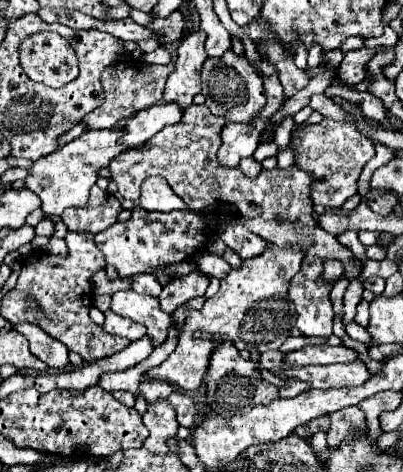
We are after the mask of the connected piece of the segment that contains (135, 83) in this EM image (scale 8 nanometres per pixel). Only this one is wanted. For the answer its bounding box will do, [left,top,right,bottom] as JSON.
[84,60,174,130]

